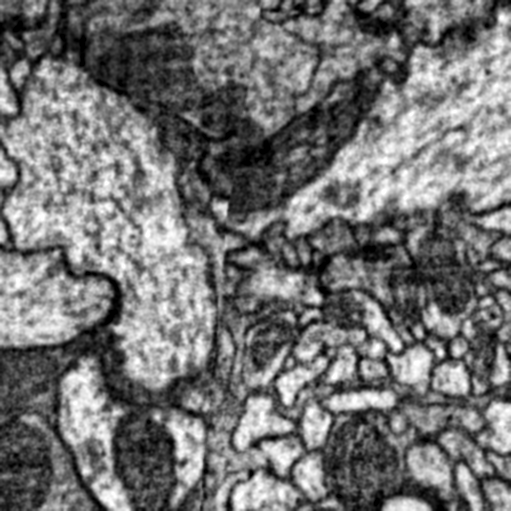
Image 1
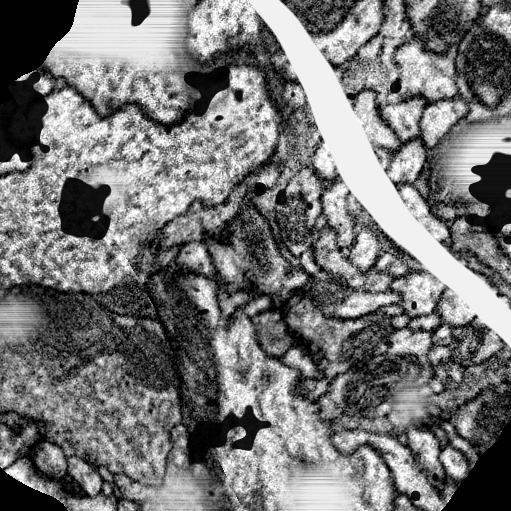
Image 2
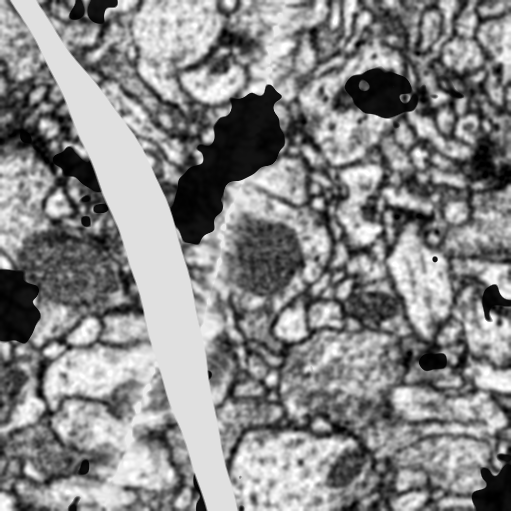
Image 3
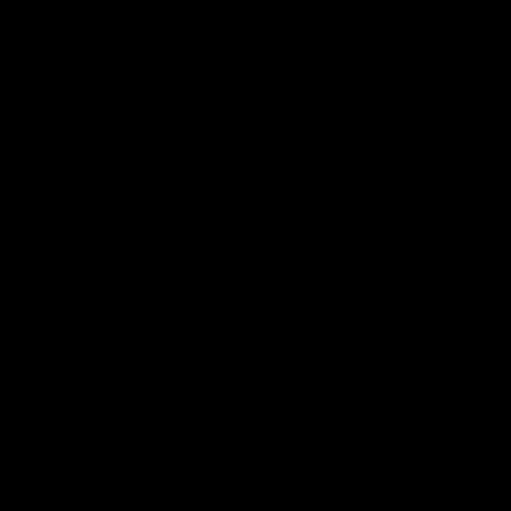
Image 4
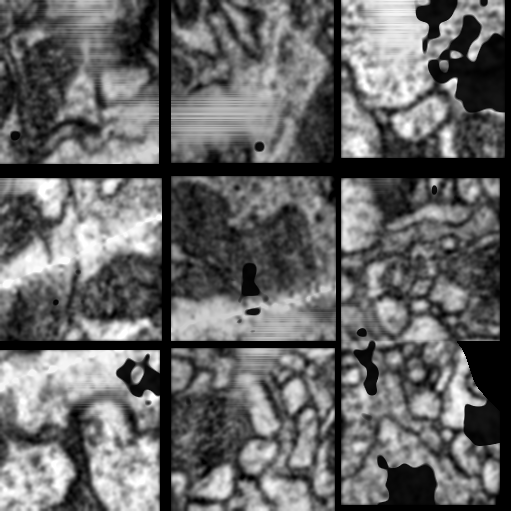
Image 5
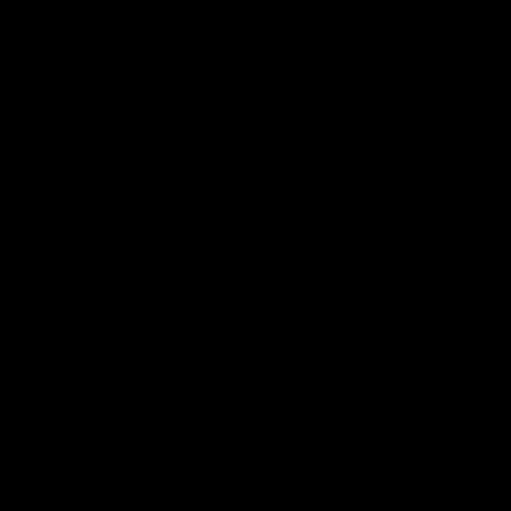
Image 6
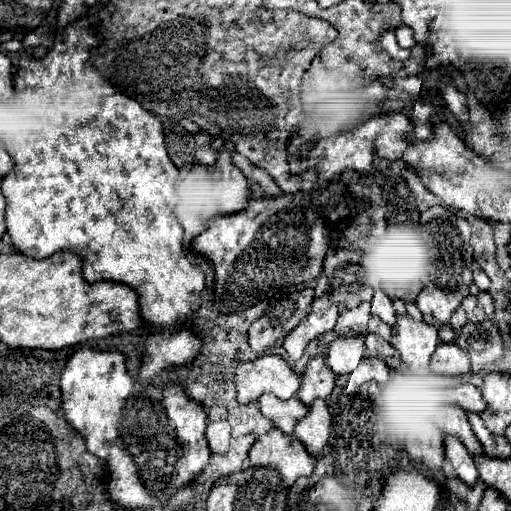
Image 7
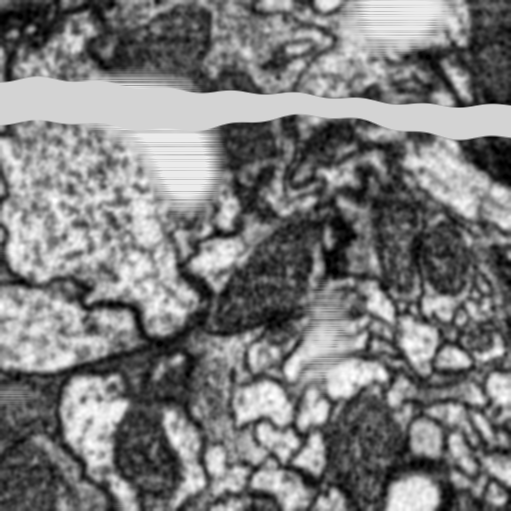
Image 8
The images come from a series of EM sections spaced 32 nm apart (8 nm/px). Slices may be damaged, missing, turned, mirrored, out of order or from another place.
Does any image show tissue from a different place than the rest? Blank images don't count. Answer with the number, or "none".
3

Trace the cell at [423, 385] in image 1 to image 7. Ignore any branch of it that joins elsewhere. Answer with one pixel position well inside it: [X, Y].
[415, 342]

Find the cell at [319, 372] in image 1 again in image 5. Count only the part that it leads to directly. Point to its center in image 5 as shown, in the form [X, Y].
[306, 425]

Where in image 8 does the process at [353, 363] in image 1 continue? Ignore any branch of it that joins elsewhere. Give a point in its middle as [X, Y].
[355, 346]

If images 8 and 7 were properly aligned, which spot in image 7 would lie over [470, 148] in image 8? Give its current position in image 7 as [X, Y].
[468, 141]

